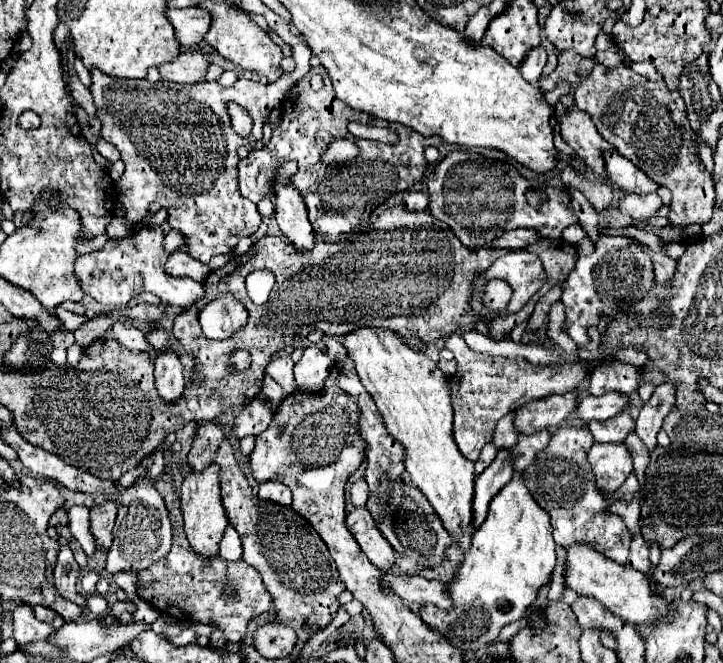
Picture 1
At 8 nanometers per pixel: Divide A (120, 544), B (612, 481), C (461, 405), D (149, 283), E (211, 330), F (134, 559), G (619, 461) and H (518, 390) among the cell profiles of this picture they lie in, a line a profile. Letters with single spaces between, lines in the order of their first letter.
A F
B G
C H
D
E

